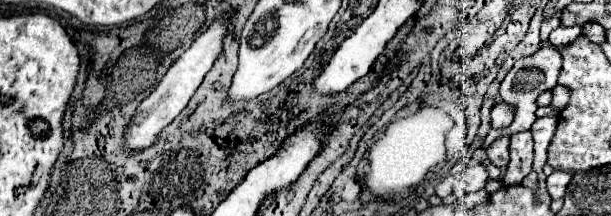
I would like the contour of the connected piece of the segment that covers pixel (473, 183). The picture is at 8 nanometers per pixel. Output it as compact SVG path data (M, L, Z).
M471 162L467 164L467 168L455 176L455 190L459 194L467 194L467 192L477 192L481 188L485 188L487 184L487 170L483 164L479 162Z

